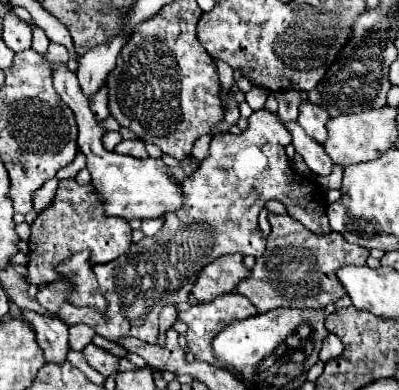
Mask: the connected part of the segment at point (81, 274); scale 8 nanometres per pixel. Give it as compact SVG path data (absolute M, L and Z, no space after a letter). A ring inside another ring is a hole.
M76 253L66 263L62 263L58 267L58 271L66 277L66 281L76 285L76 289L70 293L70 301L74 305L78 305L78 307L90 305L90 307L98 307L100 311L104 311L106 301L98 293L98 281L92 273L88 257L90 257L88 253Z

